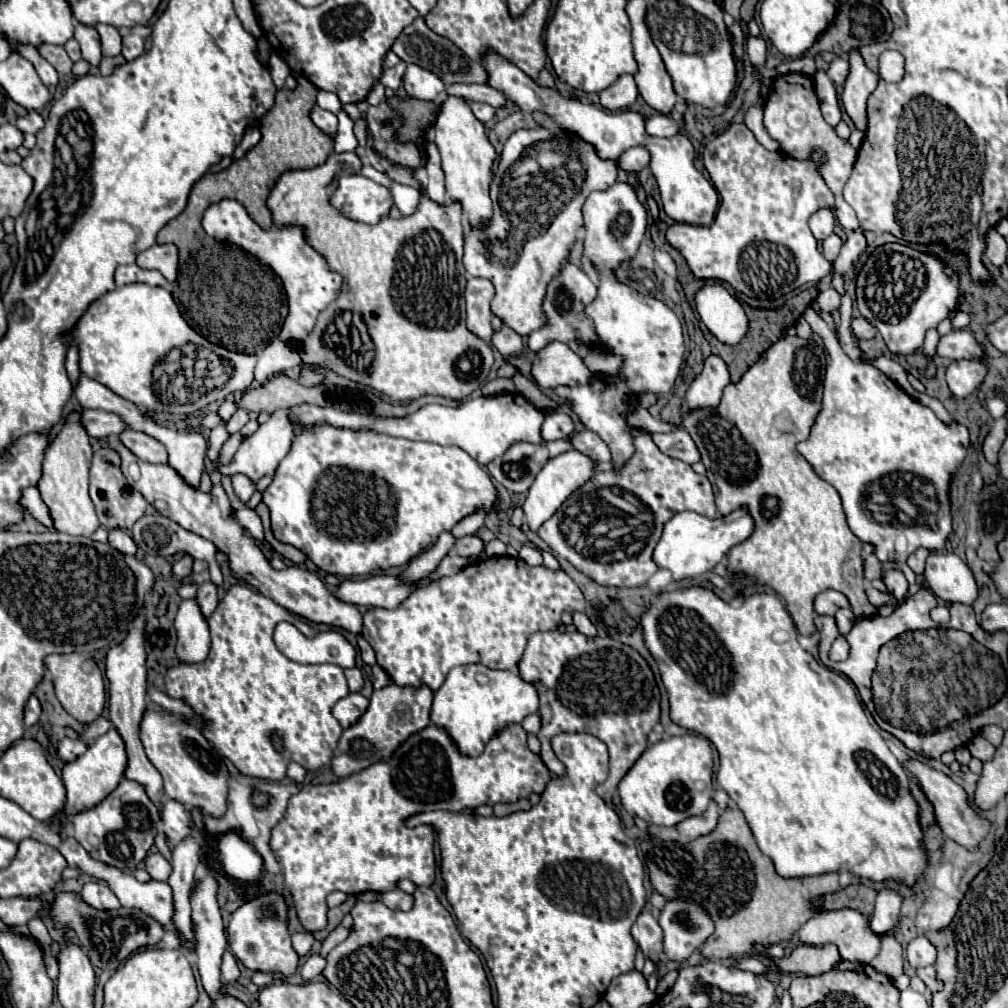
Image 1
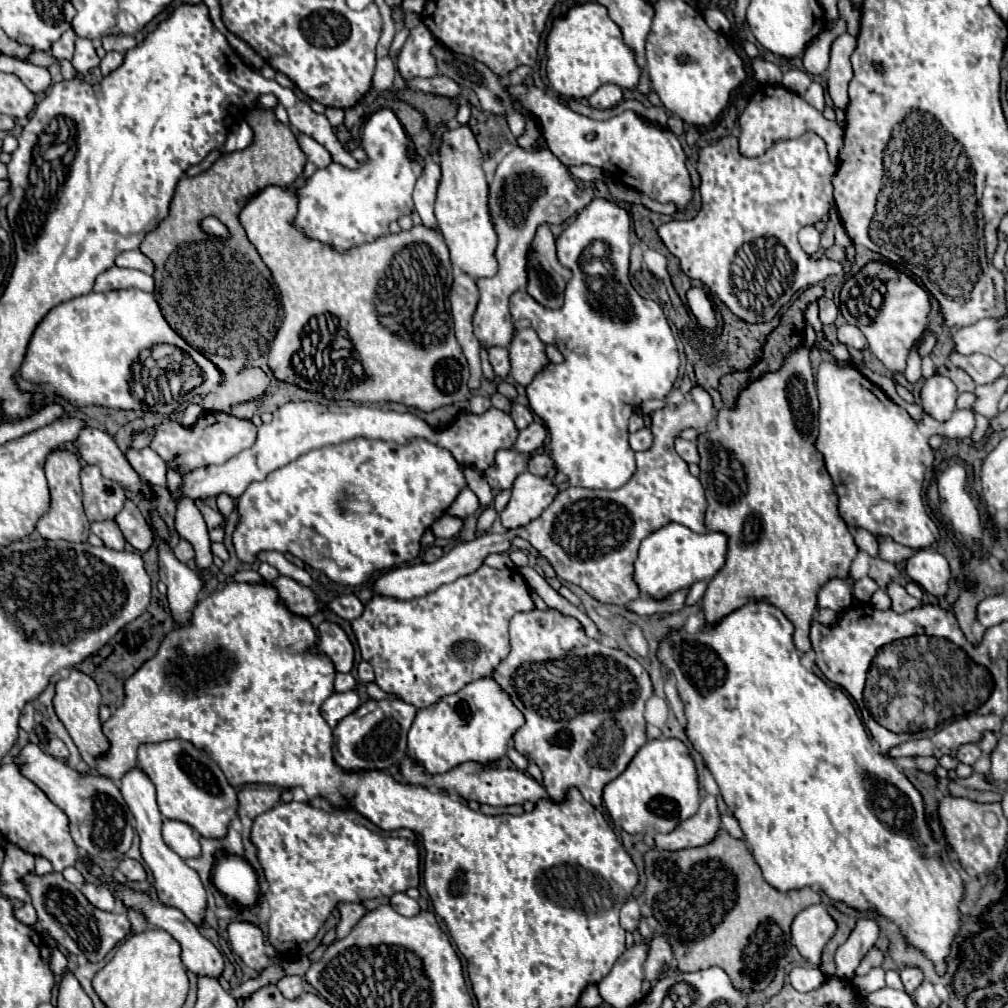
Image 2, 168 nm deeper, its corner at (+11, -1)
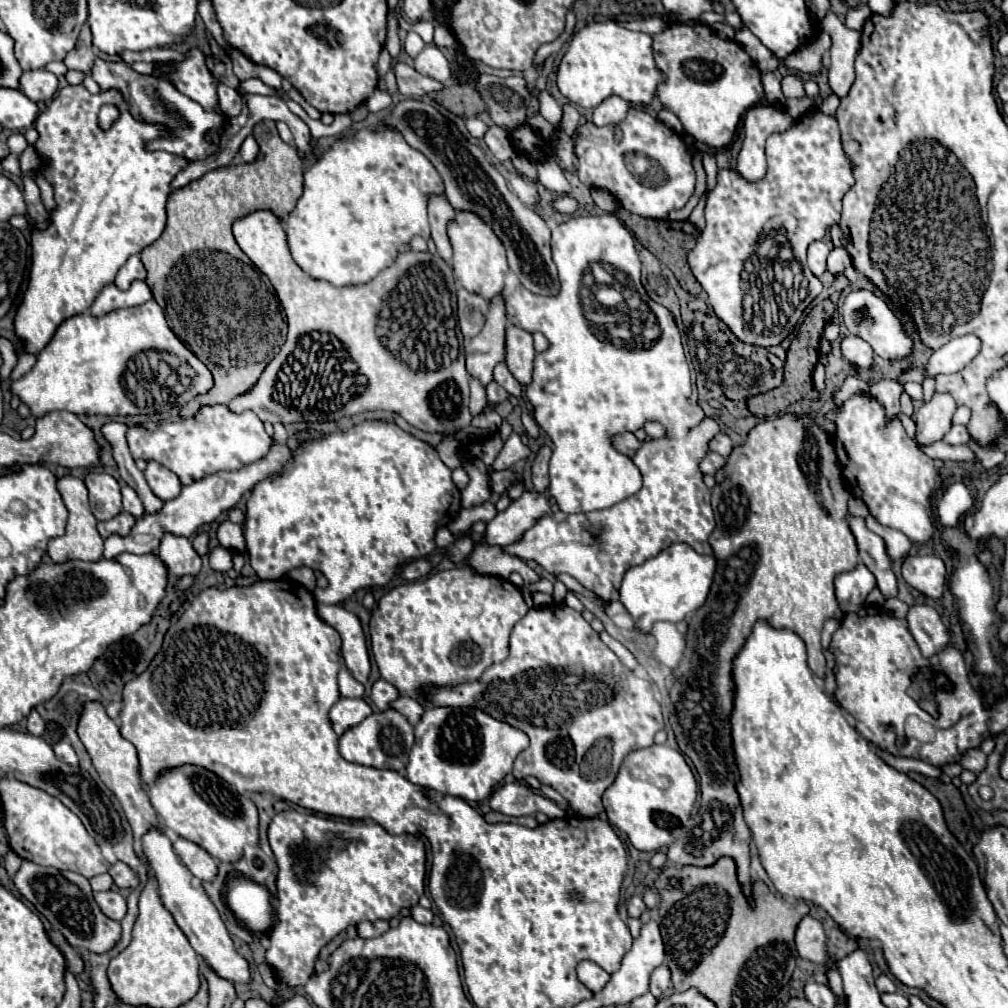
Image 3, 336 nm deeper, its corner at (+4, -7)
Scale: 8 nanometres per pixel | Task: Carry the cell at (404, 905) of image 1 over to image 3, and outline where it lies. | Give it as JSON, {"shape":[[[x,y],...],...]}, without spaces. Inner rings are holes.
{"shape":[[[415,905],[411,909],[411,917],[417,921],[417,923],[431,923],[433,921],[433,913],[429,909],[423,909],[421,905]]]}

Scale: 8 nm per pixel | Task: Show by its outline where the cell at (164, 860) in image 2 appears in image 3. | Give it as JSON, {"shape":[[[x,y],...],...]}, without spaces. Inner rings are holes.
{"shape":[[[149,831],[147,835],[143,835],[143,851],[145,851],[147,859],[149,859],[151,869],[155,871],[163,905],[173,913],[175,923],[187,935],[187,939],[189,939],[191,947],[197,951],[197,955],[219,977],[223,977],[223,979],[227,979],[231,983],[249,983],[251,975],[249,975],[247,959],[243,959],[235,951],[233,941],[231,941],[231,937],[229,937],[229,933],[225,929],[225,923],[221,921],[215,905],[211,905],[211,899],[207,897],[207,893],[203,893],[203,887],[195,889],[191,885],[191,877],[193,875],[189,873],[189,869],[185,865],[181,865],[181,861],[173,853],[173,845],[171,845],[169,835],[165,831]]]}

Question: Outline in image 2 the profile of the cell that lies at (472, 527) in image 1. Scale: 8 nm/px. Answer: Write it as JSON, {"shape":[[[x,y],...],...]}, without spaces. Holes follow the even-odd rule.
{"shape":[[[464,489],[464,491],[456,497],[456,501],[450,505],[450,509],[448,509],[446,513],[452,515],[452,517],[458,517],[458,519],[466,519],[466,517],[474,515],[474,513],[478,511],[478,507],[480,507],[478,497],[476,497],[470,489]]]}

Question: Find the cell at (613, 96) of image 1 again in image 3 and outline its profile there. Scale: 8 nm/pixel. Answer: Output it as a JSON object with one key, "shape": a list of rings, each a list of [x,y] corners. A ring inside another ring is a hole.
{"shape":[[[615,95],[607,97],[599,107],[595,107],[593,123],[597,127],[609,125],[609,123],[619,123],[627,115],[627,109],[629,109],[629,103],[623,101],[621,97],[615,97]]]}

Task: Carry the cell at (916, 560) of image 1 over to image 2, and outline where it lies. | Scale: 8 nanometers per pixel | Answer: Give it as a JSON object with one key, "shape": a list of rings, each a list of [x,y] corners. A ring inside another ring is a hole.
{"shape":[[[878,539],[878,545],[880,545],[880,559],[894,563],[894,565],[904,563],[906,559],[910,559],[914,555],[914,549],[898,545],[892,539]]]}

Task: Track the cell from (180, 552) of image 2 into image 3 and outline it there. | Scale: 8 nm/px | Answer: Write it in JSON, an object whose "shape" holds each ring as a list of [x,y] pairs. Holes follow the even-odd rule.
{"shape":[[[207,531],[197,533],[195,539],[193,539],[193,545],[195,545],[195,551],[197,551],[199,555],[205,555],[205,553],[209,551],[209,533],[207,533]]]}

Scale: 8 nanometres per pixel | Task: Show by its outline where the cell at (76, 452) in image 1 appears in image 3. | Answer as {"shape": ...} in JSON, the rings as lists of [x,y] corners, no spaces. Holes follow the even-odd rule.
{"shape":[[[65,475],[57,481],[57,489],[63,497],[63,503],[69,511],[69,519],[67,519],[67,531],[63,537],[57,537],[57,539],[51,539],[49,541],[49,547],[47,547],[47,553],[49,557],[55,561],[55,563],[65,563],[65,561],[71,561],[71,559],[81,559],[81,561],[99,561],[103,557],[103,539],[101,535],[97,533],[95,525],[95,517],[89,509],[89,501],[87,501],[87,487],[81,479],[77,477],[71,477],[71,475]]]}

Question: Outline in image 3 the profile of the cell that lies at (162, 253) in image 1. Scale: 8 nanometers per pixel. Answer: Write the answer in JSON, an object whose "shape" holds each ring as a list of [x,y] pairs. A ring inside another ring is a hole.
{"shape":[[[131,255],[131,257],[125,261],[125,265],[119,269],[119,273],[117,273],[117,277],[115,277],[113,283],[117,285],[117,289],[125,291],[131,281],[135,281],[135,279],[145,279],[145,275],[147,275],[147,273],[145,273],[145,269],[143,269],[143,263],[141,263],[139,255]]]}

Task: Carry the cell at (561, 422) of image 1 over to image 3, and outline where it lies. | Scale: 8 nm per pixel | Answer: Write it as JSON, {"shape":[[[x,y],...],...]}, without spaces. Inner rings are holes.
{"shape":[[[511,433],[511,437],[505,441],[503,449],[499,451],[499,455],[495,457],[491,469],[493,471],[503,471],[503,469],[509,469],[513,463],[525,459],[529,455],[529,447],[521,443],[519,435],[517,433]]]}

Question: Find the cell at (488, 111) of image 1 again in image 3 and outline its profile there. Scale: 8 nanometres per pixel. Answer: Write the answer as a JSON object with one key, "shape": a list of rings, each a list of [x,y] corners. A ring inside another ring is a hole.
{"shape":[[[469,117],[469,119],[465,121],[465,125],[467,125],[467,129],[469,129],[469,133],[471,133],[473,137],[483,139],[483,135],[485,135],[485,131],[487,131],[487,125],[485,125],[481,119],[477,119],[477,117]]]}

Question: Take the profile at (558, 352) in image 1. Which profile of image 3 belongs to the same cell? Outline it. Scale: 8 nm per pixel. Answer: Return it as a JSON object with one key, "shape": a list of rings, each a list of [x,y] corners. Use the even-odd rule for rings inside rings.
{"shape":[[[507,325],[507,331],[505,331],[505,363],[507,363],[509,371],[513,373],[513,377],[521,385],[531,383],[531,361],[533,361],[533,357],[535,357],[535,349],[533,349],[531,333],[527,333],[515,325]]]}

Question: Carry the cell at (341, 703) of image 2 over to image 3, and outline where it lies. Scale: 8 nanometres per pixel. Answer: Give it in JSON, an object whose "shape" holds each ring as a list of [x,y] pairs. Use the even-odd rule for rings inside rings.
{"shape":[[[341,697],[333,707],[331,707],[331,723],[337,735],[343,735],[347,729],[355,727],[357,723],[361,723],[365,717],[369,717],[373,711],[371,707],[365,703],[365,699],[347,699]]]}

